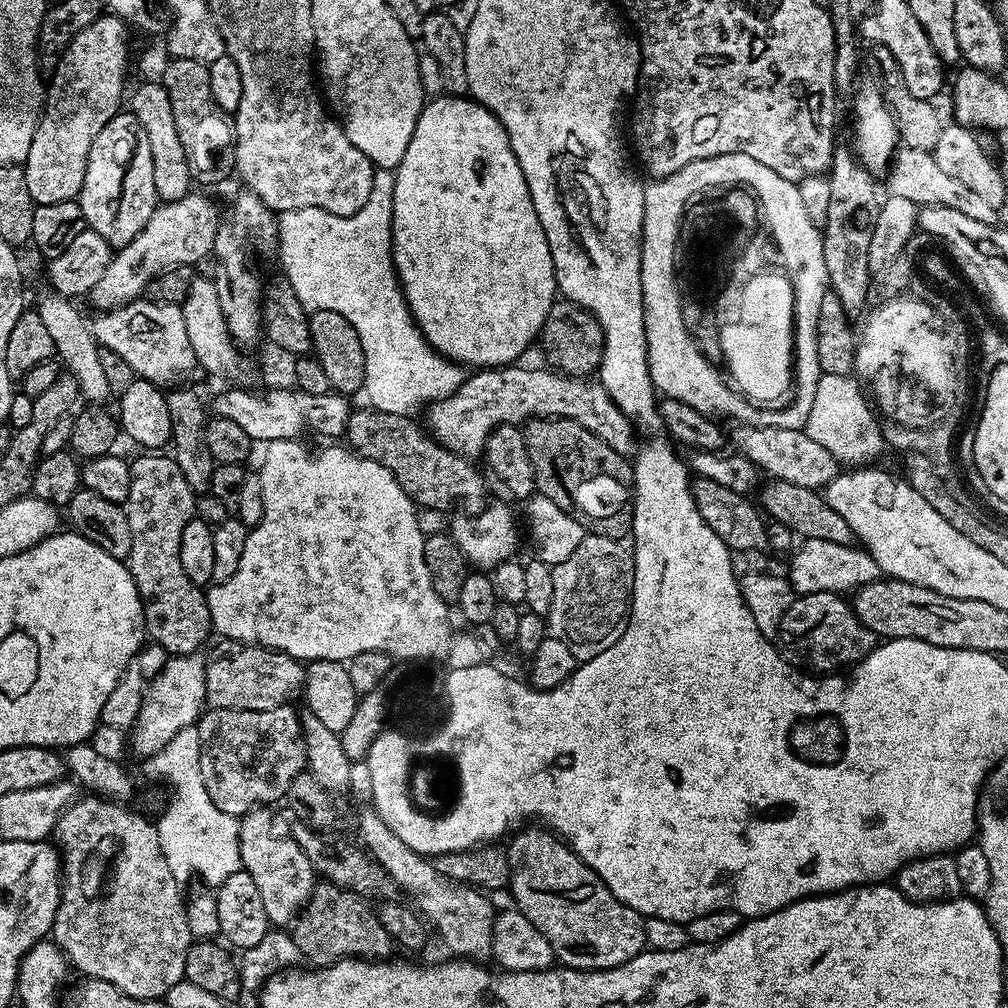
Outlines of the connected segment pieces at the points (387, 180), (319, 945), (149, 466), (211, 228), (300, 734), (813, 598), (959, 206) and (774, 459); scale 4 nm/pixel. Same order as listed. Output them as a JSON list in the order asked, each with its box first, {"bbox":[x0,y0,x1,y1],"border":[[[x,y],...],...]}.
[{"bbox":[278,168,466,416],"border":[[[376,168],[374,186],[370,198],[358,214],[339,216],[317,208],[303,208],[279,213],[278,257],[282,275],[294,286],[298,302],[302,302],[305,312],[311,314],[318,310],[334,310],[342,314],[346,322],[354,326],[366,354],[366,378],[363,395],[368,395],[367,403],[386,414],[412,416],[433,400],[441,400],[454,394],[462,386],[466,375],[465,369],[455,360],[440,355],[431,348],[420,333],[408,303],[404,301],[404,291],[400,289],[400,280],[396,277],[396,267],[392,261],[392,214],[394,212],[395,171]]]},{"bbox":[290,882,394,968],"border":[[[327,882],[317,883],[309,892],[306,903],[290,925],[294,945],[309,965],[324,968],[345,958],[383,960],[393,955],[394,941],[386,934],[379,915],[373,909],[371,912],[364,900],[367,899],[363,895]]]},{"bbox":[122,452,214,657],"border":[[[152,452],[149,454],[140,454],[135,461],[134,459],[130,464],[130,494],[128,499],[124,501],[122,507],[128,516],[130,522],[130,554],[126,558],[128,565],[128,572],[132,576],[132,582],[136,584],[136,588],[140,591],[140,603],[142,605],[142,628],[146,633],[147,639],[151,643],[157,644],[165,648],[169,657],[174,656],[190,656],[201,651],[200,647],[204,643],[209,643],[208,635],[213,635],[214,629],[212,627],[212,619],[210,618],[210,606],[208,605],[208,598],[205,589],[201,585],[190,582],[190,578],[186,575],[186,570],[182,570],[182,558],[178,558],[178,546],[182,546],[182,529],[186,527],[186,522],[190,522],[197,515],[196,512],[196,500],[198,500],[197,493],[190,490],[190,486],[186,483],[186,479],[178,468],[178,464],[174,461],[173,457],[169,455],[160,456],[159,454]]]},{"bbox":[90,190,221,309],"border":[[[193,190],[187,196],[161,203],[154,214],[150,214],[140,233],[113,255],[110,266],[106,266],[98,286],[94,286],[90,294],[93,309],[120,308],[131,300],[141,299],[147,293],[151,280],[169,268],[196,266],[199,260],[212,256],[221,213],[216,212],[216,204],[210,197],[199,196],[198,192]]]},{"bbox":[196,707,306,818],"border":[[[209,707],[196,728],[201,743],[203,785],[223,813],[237,818],[261,806],[283,801],[294,778],[306,768],[304,731],[297,709],[226,710]]]},{"bbox":[774,592,878,674],"border":[[[806,592],[797,595],[790,610],[786,610],[780,620],[780,629],[774,637],[780,655],[787,663],[816,674],[832,674],[859,664],[872,653],[878,638],[870,629],[862,626],[851,603],[843,599],[845,597],[838,592]]]},{"bbox":[887,147,998,224],"border":[[[901,147],[893,156],[890,167],[887,169],[888,192],[898,198],[910,198],[917,206],[950,206],[950,210],[959,210],[966,214],[966,218],[978,218],[978,222],[995,224],[998,220],[998,209],[990,206],[990,202],[984,201],[977,192],[973,192],[957,182],[952,175],[945,174],[938,162],[934,162],[931,152],[926,150],[914,150]]]},{"bbox":[729,423,840,490],"border":[[[735,423],[729,429],[729,441],[737,447],[739,455],[754,462],[761,471],[773,479],[794,482],[794,486],[806,486],[823,490],[840,473],[840,462],[833,458],[824,446],[819,446],[803,429],[783,429],[778,426],[754,427]]]}]

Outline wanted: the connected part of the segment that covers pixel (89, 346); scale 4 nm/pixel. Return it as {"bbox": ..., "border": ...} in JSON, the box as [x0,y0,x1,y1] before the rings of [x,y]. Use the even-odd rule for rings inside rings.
{"bbox":[34,290,113,402],"border":[[[51,290],[37,304],[34,304],[34,311],[42,318],[50,338],[54,338],[56,356],[59,363],[67,370],[67,373],[74,377],[80,387],[80,395],[88,402],[104,402],[104,399],[113,395],[110,385],[106,382],[105,373],[101,369],[99,352],[101,347],[92,337],[92,329],[89,321],[75,308],[73,301],[67,296],[59,296]]]}

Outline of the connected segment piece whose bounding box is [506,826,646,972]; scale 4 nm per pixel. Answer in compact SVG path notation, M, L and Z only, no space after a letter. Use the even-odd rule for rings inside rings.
M521 827L516 837L506 844L508 850L508 886L507 891L512 892L511 903L530 922L546 942L550 942L552 953L557 961L565 968L577 968L592 972L595 968L613 968L622 966L622 962L630 962L639 952L646 948L645 917L634 911L626 902L614 898L614 894L606 886L582 858L561 840L559 835L553 834L547 827L524 828Z

